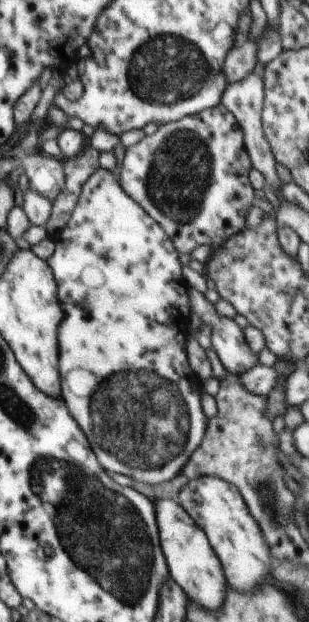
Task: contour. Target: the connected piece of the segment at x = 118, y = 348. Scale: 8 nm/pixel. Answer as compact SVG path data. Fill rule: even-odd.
M96 170L82 186L80 198L76 200L76 207L68 224L58 234L55 240L54 254L46 260L52 276L56 282L58 302L64 312L64 318L58 328L58 372L60 372L61 396L66 402L70 415L76 420L79 428L86 436L98 462L104 466L106 472L114 472L127 476L132 480L150 485L163 484L176 479L179 481L180 472L186 466L190 454L202 444L208 419L201 408L200 396L204 392L201 379L190 368L186 352L186 339L189 334L191 312L188 304L189 286L183 276L182 265L178 252L172 245L162 226L157 224L146 212L120 187L119 181L111 171Z

